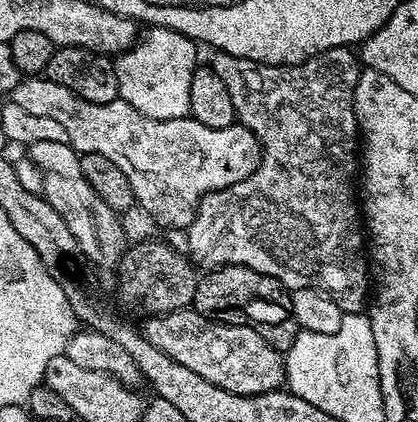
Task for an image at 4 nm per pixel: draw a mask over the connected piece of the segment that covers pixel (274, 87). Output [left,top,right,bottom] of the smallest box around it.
[185,45,369,314]

